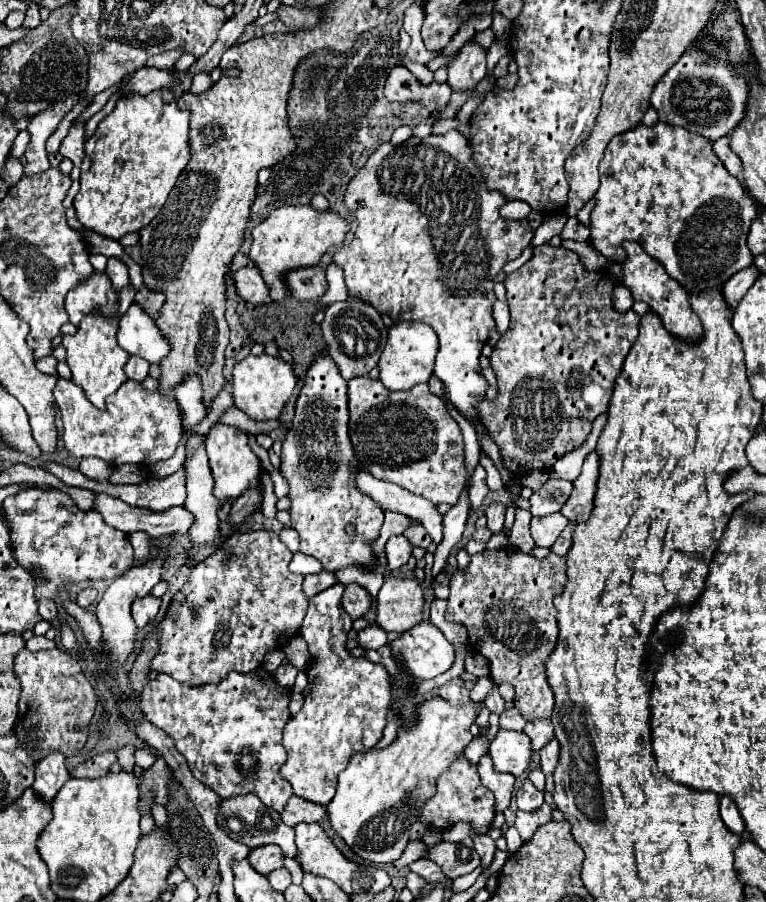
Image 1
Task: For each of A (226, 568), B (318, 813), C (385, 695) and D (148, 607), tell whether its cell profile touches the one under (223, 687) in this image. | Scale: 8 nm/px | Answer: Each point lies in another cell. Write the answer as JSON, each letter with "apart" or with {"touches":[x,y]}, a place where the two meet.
{"A":{"touches":[209,682]},"B":{"touches":[286,803]},"C":{"touches":[286,758]},"D":"apart"}

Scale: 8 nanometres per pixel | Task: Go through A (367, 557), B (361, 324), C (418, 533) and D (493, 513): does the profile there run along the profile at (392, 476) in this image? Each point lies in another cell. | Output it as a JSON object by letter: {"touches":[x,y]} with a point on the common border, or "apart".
{"A":{"touches":[347,425]},"B":{"touches":[357,376]},"C":"apart","D":"apart"}

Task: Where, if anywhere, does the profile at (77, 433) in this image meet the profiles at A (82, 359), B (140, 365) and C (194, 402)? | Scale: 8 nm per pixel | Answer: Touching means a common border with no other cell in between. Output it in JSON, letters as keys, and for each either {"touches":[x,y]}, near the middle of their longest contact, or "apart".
{"A":{"touches":[89,398]},"B":{"touches":[134,381]},"C":{"touches":[178,410]}}

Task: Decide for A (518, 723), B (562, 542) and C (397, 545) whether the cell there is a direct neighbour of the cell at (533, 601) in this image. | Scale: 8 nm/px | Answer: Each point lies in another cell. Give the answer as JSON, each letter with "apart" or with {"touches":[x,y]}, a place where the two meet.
{"A":{"touches":[520,712]},"B":{"touches":[557,554]},"C":"apart"}

